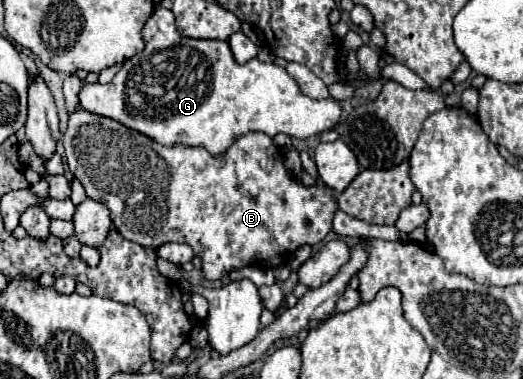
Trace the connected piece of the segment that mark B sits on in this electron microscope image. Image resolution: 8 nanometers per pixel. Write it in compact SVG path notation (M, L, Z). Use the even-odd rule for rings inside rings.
M77 109L69 115L63 147L73 177L81 181L89 199L103 203L111 211L111 221L125 239L151 249L169 241L187 243L201 257L203 275L209 281L221 279L231 269L245 265L269 269L287 265L301 245L317 245L333 229L335 193L325 185L305 187L289 175L281 151L265 133L245 133L225 153L211 155L205 147L159 145L115 119Z

